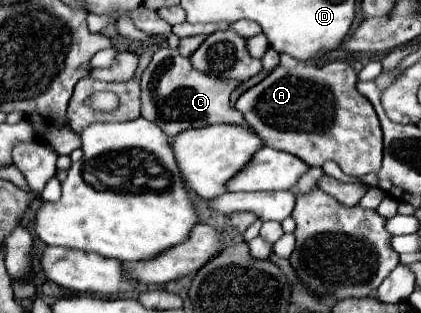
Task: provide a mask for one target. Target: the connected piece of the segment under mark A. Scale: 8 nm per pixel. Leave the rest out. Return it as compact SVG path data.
M280 55L278 67L238 97L236 109L240 109L264 145L292 153L306 165L320 167L324 161L332 159L352 177L362 177L380 169L380 121L372 103L356 91L356 71L346 61L320 67L290 55Z

